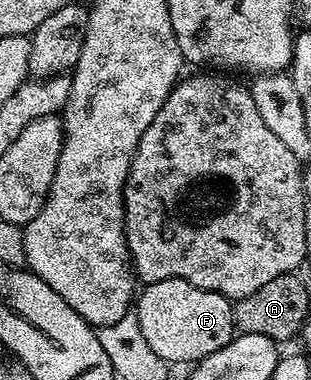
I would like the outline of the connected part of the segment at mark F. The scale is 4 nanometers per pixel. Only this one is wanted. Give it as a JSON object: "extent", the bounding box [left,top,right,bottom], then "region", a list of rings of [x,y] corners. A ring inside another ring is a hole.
{"extent":[134,278,234,364],"region":[[[171,278],[147,283],[135,299],[134,313],[142,328],[142,336],[146,336],[150,348],[154,348],[154,352],[158,352],[162,360],[170,364],[176,364],[176,362],[195,364],[206,356],[210,356],[210,352],[218,352],[218,348],[232,341],[234,337],[232,307],[233,303],[218,292],[210,292],[206,288],[194,288],[194,284],[186,280]]]}

